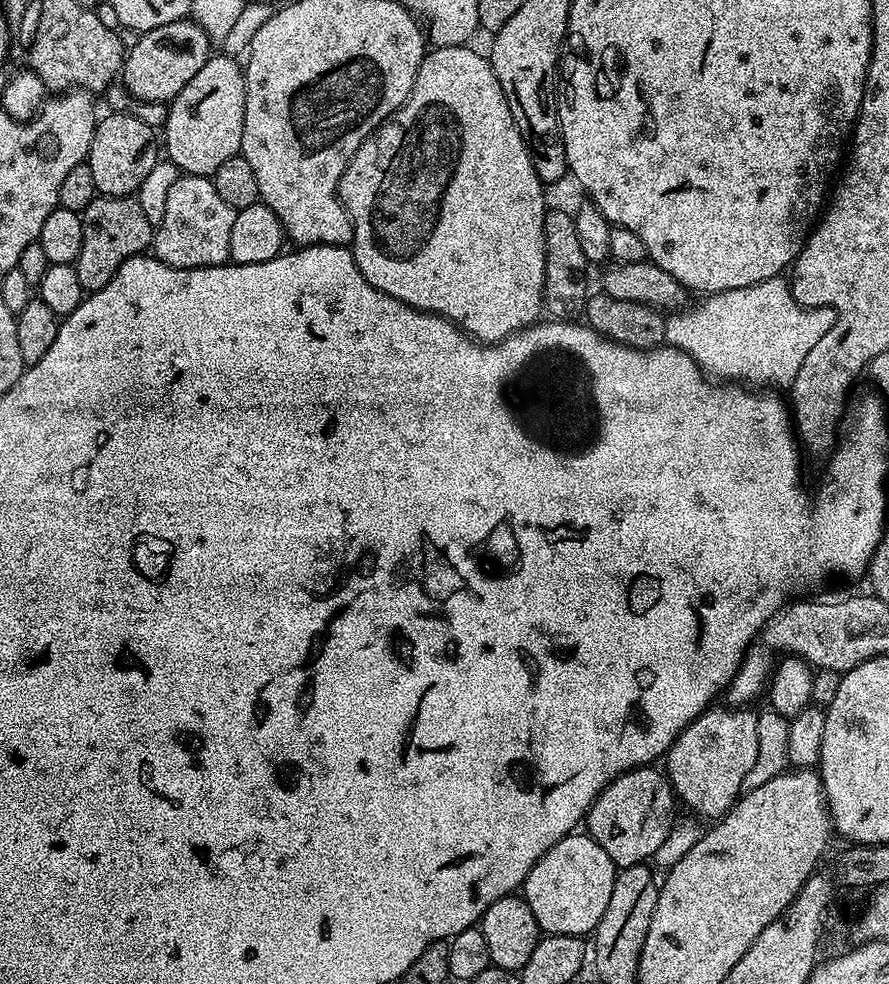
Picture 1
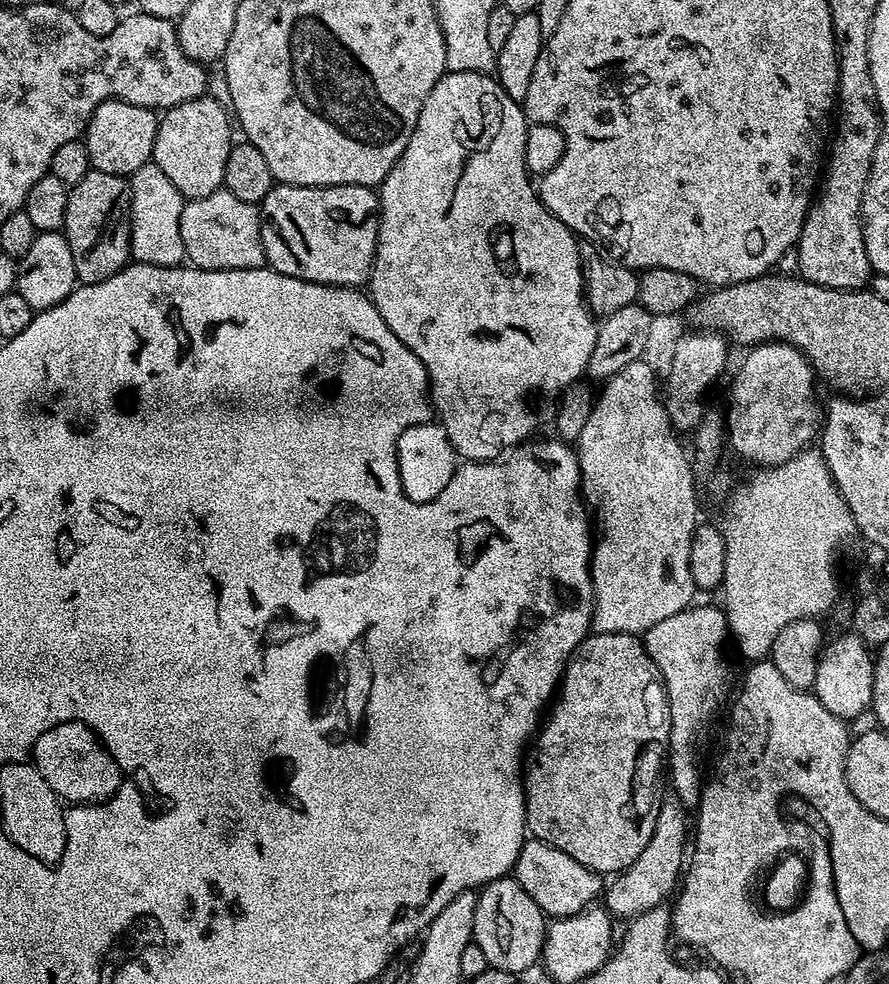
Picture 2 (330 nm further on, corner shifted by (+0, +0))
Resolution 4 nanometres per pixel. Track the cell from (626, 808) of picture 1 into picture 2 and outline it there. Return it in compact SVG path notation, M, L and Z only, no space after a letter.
M593 631L568 661L558 699L551 708L552 717L543 721L534 740L536 753L532 761L530 756L522 776L527 831L590 870L619 874L646 850L662 803L660 779L666 776L670 734L670 710L662 674L646 654L640 636Z

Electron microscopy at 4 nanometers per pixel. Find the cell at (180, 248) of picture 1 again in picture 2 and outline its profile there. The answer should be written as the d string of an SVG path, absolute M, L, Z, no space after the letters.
M223 190L189 200L182 210L182 246L187 263L202 270L238 270L265 267L260 209Z

